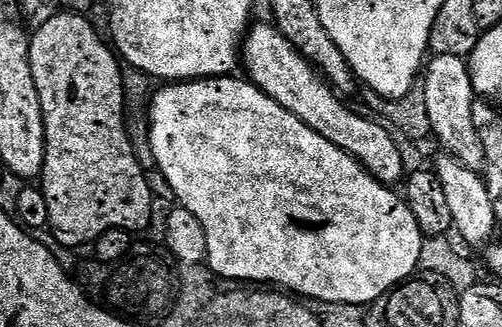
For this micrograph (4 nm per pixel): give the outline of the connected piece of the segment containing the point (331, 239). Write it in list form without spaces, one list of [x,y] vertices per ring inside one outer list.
[[[234,75],[220,76],[214,80],[189,80],[171,82],[154,93],[149,100],[150,132],[153,153],[158,164],[158,175],[167,179],[171,192],[178,203],[189,214],[195,215],[197,222],[205,226],[207,239],[207,259],[205,264],[216,277],[224,276],[227,280],[251,280],[254,276],[263,276],[264,285],[278,286],[290,290],[308,300],[323,300],[325,303],[358,304],[368,306],[375,299],[386,297],[392,288],[416,275],[419,259],[423,256],[422,230],[417,226],[417,218],[413,218],[411,207],[406,199],[399,196],[388,185],[382,184],[367,173],[366,168],[350,156],[345,150],[333,146],[321,134],[317,134],[301,118],[297,118],[285,106],[273,102],[257,85],[246,78],[235,80]]]

